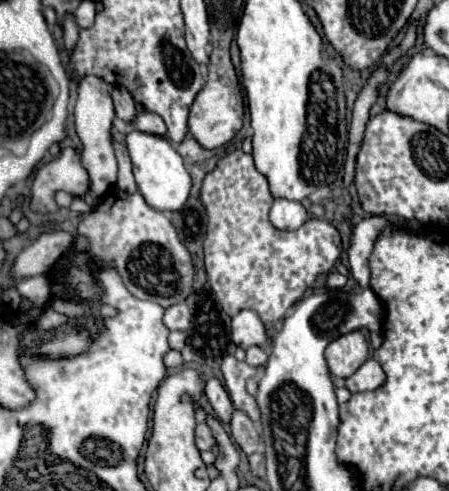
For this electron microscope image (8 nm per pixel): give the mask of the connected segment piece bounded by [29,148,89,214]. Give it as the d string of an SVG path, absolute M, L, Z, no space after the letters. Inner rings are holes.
M63 148L61 154L41 166L31 186L29 206L33 212L57 212L55 192L65 190L71 196L83 196L89 190L89 176L73 148Z

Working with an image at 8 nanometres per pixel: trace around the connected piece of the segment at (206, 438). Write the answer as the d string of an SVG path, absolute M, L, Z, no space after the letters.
M197 424L195 428L195 442L199 450L211 450L215 446L215 438L211 434L211 428L207 424Z

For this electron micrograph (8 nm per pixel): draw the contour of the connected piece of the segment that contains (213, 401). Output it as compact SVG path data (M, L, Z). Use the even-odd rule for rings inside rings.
M209 378L207 386L205 386L205 394L207 394L209 404L213 406L215 414L219 416L219 420L223 424L227 424L233 414L233 404L231 404L231 398L229 398L227 390L223 388L223 384L217 378Z

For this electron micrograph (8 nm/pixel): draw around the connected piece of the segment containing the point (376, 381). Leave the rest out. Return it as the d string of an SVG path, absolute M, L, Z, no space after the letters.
M369 358L351 378L345 380L345 386L349 388L351 394L355 392L367 392L367 390L375 390L385 382L385 372L381 368L379 362L375 362L373 358Z

